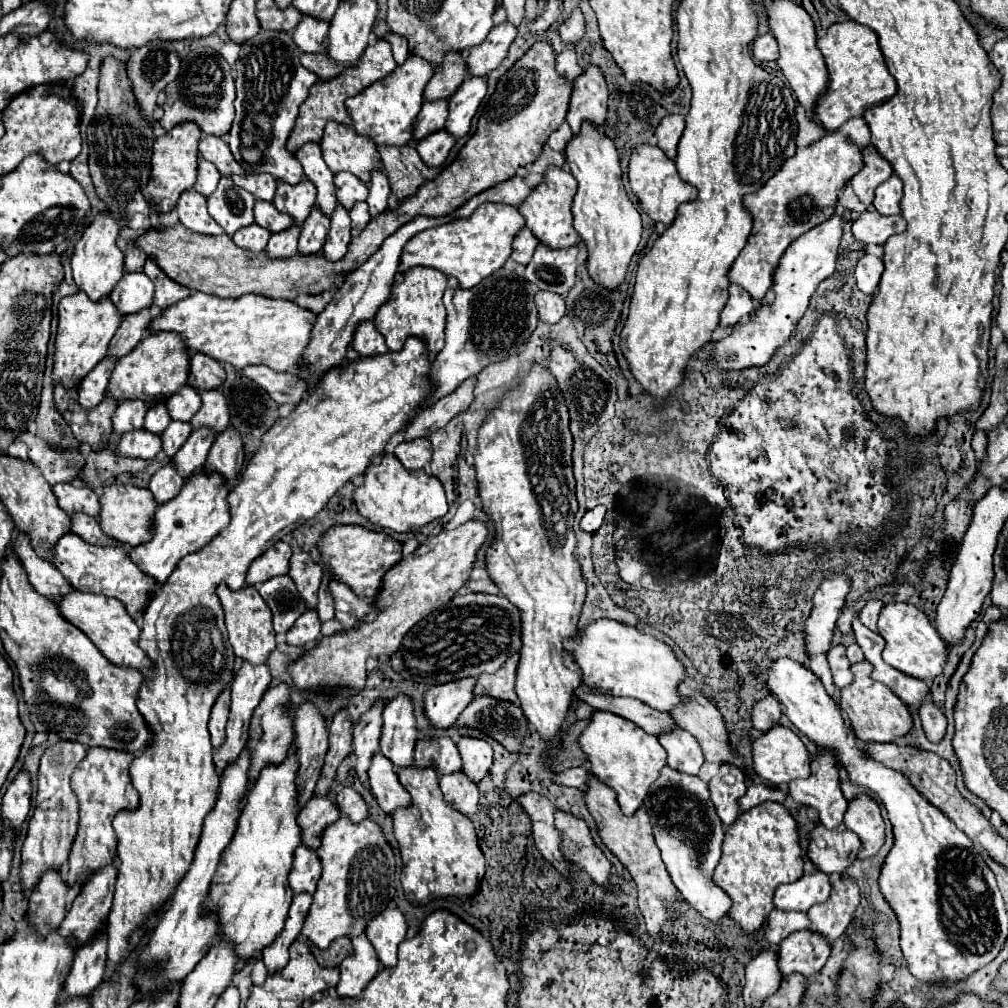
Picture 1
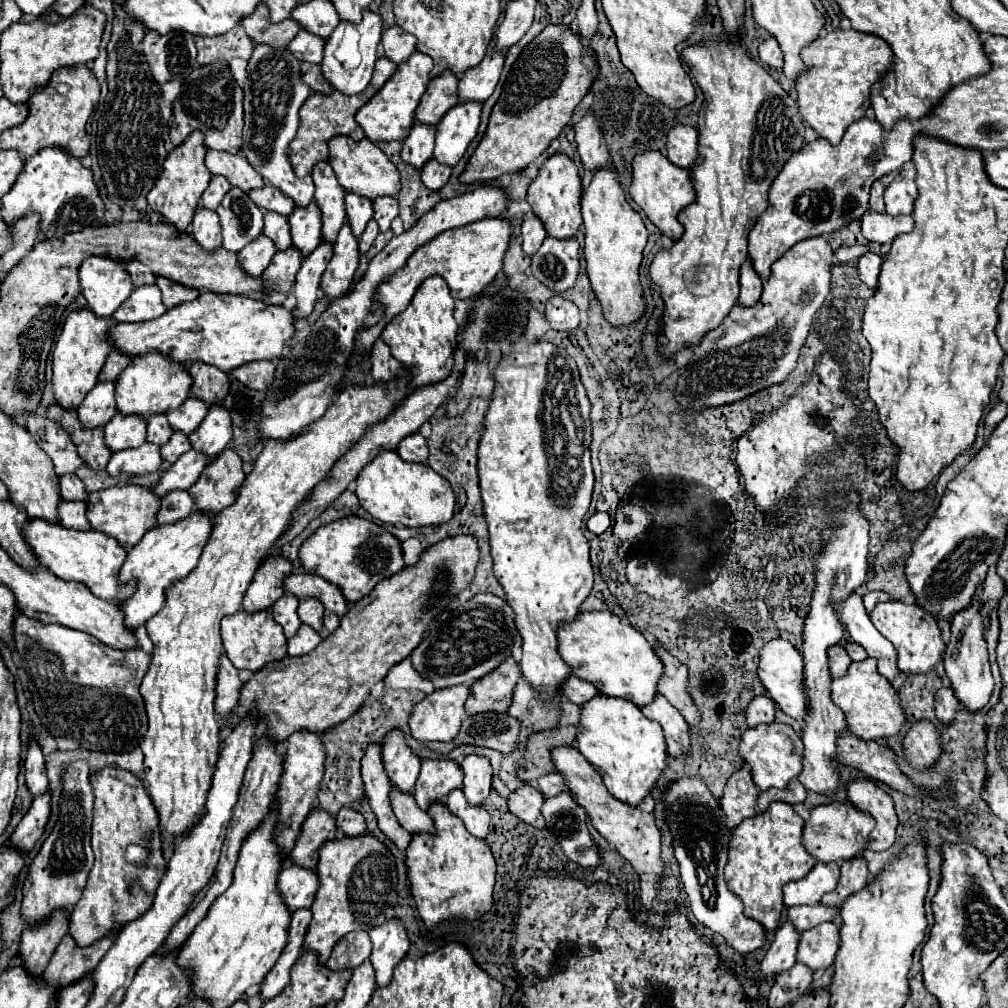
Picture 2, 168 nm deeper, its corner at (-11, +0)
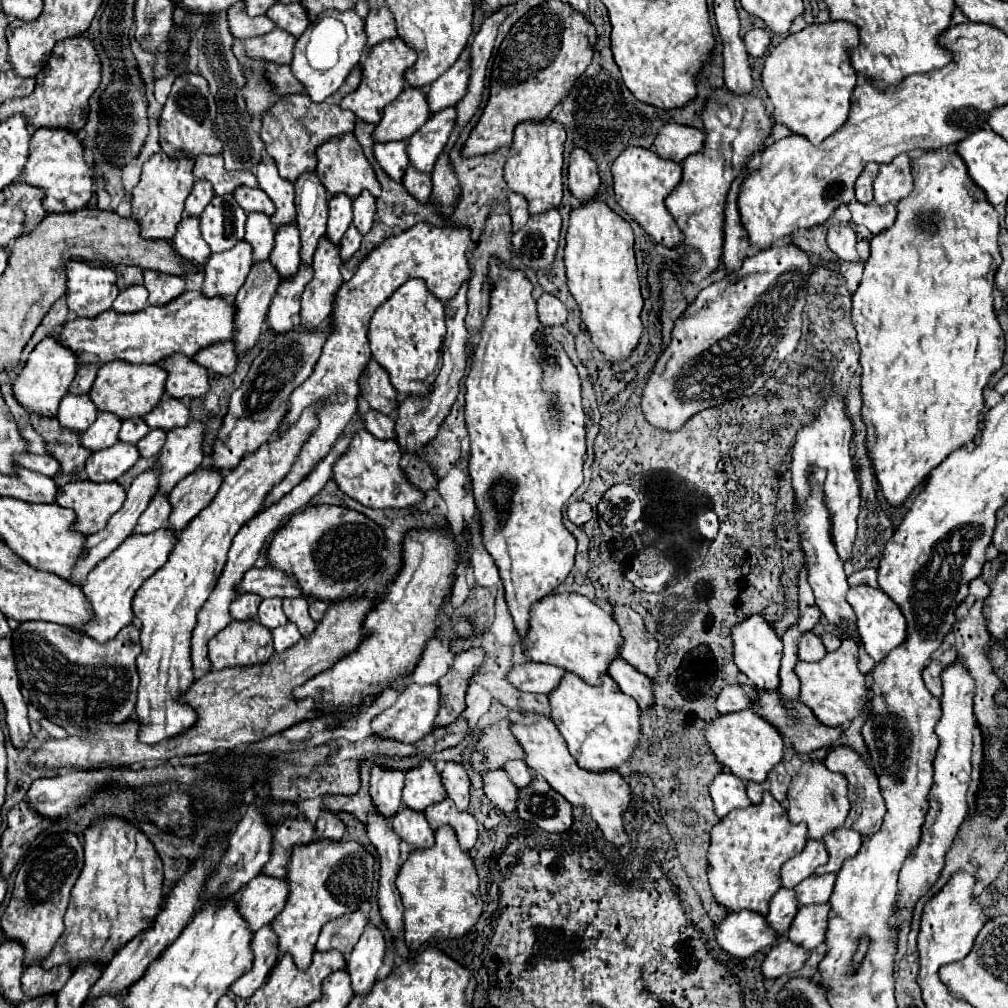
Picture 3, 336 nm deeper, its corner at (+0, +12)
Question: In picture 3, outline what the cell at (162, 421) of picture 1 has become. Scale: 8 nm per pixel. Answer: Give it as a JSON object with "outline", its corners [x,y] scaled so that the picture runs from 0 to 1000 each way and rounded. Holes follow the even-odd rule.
{"outline":[[[127,415],[121,419],[121,427],[119,427],[119,437],[123,438],[137,438],[141,437],[145,431],[149,429],[147,421],[143,419],[143,415]]]}

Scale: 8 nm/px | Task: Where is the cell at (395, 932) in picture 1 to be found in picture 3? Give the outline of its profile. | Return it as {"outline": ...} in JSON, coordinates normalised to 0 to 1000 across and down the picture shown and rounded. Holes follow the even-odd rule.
{"outline":[[[363,919],[343,956],[349,970],[351,986],[365,986],[373,972],[373,964],[379,958],[381,944],[383,933],[379,923],[373,919]]]}

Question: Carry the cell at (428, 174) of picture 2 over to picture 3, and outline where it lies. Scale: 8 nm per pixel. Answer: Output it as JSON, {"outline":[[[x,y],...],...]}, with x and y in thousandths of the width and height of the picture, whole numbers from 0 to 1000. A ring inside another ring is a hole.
{"outline":[[[405,165],[399,183],[403,185],[403,188],[413,194],[417,200],[423,200],[429,192],[429,175],[421,173],[417,169],[413,169],[411,165]]]}

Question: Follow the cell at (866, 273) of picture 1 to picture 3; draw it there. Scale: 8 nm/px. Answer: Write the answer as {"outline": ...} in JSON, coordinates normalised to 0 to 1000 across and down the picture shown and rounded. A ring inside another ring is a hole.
{"outline":[[[825,222],[821,226],[821,244],[823,248],[837,260],[849,260],[853,258],[853,252],[849,248],[849,230],[839,222]]]}

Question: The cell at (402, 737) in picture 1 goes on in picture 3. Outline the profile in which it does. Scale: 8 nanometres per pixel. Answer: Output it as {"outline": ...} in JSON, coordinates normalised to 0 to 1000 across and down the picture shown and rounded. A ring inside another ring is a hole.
{"outline":[[[369,758],[367,764],[367,790],[371,800],[377,808],[387,812],[393,804],[399,802],[399,780],[401,780],[401,766],[381,762]]]}

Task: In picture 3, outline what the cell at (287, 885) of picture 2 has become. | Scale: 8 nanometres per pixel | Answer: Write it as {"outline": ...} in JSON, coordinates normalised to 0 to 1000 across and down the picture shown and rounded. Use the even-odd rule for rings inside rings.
{"outline":[[[256,867],[238,887],[238,907],[246,911],[250,925],[270,915],[286,895],[286,875],[266,867]]]}

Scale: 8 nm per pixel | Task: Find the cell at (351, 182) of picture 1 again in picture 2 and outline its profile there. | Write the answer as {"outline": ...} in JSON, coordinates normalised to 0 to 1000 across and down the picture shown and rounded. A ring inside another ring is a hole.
{"outline":[[[344,192],[342,208],[344,208],[344,220],[348,224],[348,230],[352,232],[352,236],[356,236],[356,232],[360,232],[364,220],[370,216],[370,200],[360,194],[354,194],[354,192]]]}

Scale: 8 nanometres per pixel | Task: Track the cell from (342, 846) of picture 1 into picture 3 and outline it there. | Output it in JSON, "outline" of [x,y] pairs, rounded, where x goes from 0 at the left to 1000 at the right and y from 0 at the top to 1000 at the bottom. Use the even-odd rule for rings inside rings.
{"outline":[[[319,804],[313,815],[313,833],[290,843],[290,855],[286,857],[286,879],[288,889],[282,903],[272,911],[270,921],[276,927],[276,938],[280,946],[290,946],[292,956],[304,962],[310,954],[312,938],[321,917],[341,907],[357,903],[361,895],[367,893],[373,875],[373,849],[369,849],[357,835],[343,833],[343,817],[335,808]],[[337,833],[337,835],[331,835]]]}

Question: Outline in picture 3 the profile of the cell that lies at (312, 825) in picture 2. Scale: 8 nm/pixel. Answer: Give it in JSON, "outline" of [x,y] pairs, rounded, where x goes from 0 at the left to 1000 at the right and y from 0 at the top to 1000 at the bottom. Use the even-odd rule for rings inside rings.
{"outline":[[[284,812],[274,827],[272,827],[272,839],[270,839],[270,851],[262,859],[262,867],[278,869],[282,871],[286,865],[286,855],[290,851],[290,841],[294,837],[306,837],[313,829],[313,821],[306,812]]]}

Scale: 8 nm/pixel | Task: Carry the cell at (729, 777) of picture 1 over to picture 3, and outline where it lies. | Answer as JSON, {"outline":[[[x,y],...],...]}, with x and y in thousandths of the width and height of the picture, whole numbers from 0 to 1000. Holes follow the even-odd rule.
{"outline":[[[716,764],[710,768],[704,790],[708,794],[708,804],[712,812],[718,812],[728,802],[742,802],[746,796],[740,790],[740,778],[732,770],[724,768],[724,764]]]}

